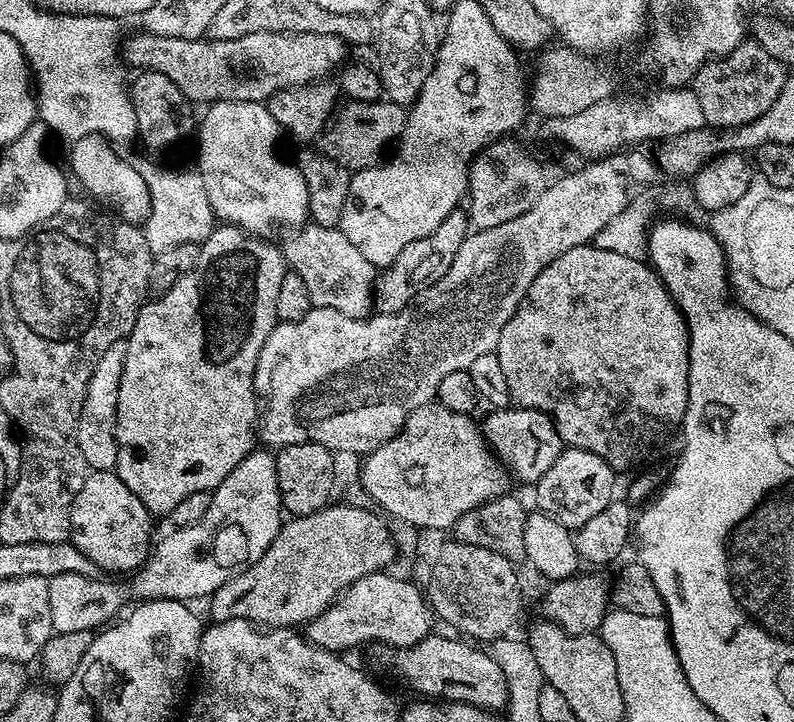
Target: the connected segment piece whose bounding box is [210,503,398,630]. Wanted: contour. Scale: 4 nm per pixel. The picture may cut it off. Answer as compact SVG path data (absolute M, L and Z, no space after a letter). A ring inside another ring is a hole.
M335 504L309 516L285 519L266 554L212 593L211 619L246 620L268 630L292 630L295 624L307 625L322 614L341 592L363 576L387 569L387 564L398 556L390 528L388 532L375 511Z

